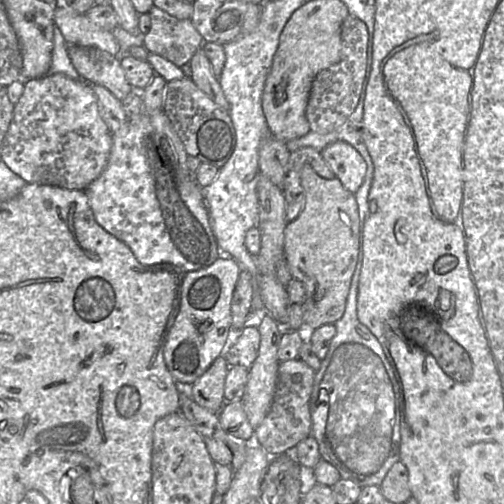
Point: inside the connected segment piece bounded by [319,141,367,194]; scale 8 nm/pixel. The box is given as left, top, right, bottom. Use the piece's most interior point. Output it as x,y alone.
347,164

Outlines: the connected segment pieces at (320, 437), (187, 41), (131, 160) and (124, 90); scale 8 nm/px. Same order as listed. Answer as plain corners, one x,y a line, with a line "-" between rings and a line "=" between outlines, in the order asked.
360,236
360,252
358,256
358,262
355,271
352,276
350,289
348,292
346,307
342,317
334,322
336,327
336,334
330,342
328,352
326,353
324,359
321,360
321,366
315,371
313,388
310,396
310,414
311,414
311,433
312,436
318,444
319,453
321,459
332,464
340,473
342,479
350,479
361,487
376,485
380,486
384,480
386,474
391,469
391,467
398,461
400,461
400,420
402,415
402,388
400,382
398,381
392,367
390,366
384,351
377,340
377,338
371,333
371,331
360,322
357,313
357,303
358,303
358,293
359,293
359,280
362,268
362,254
361,254
361,236
=
153,6
149,11
151,27
144,36
143,45
178,67
190,61
204,40
190,19
178,19
=
155,75
142,90
143,112
127,121
112,133
112,146
102,173
83,190
96,222
107,232
124,242
143,265
169,264
182,273
211,265
220,255
220,249
209,224
208,209
203,189
190,170
183,171
171,141
163,126
170,124
163,110
167,81
=
68,44
67,51
84,81
105,87
120,101
135,90
125,76
120,58
96,47

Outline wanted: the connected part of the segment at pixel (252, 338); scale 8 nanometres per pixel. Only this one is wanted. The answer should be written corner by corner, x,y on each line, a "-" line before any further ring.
256,325
244,326
241,330
234,330
235,341
224,352
230,367
241,365
250,369
258,355
260,345
260,333

